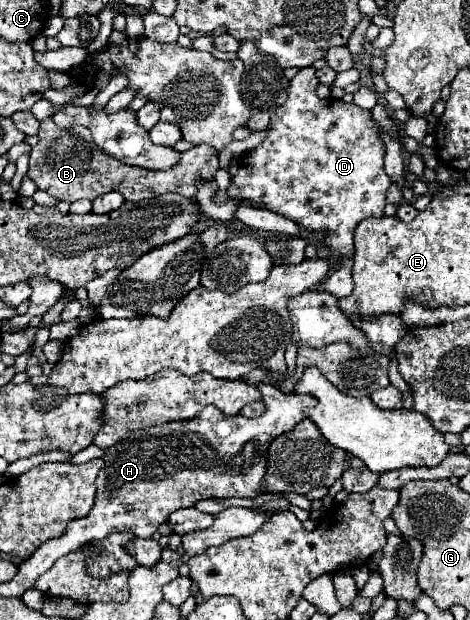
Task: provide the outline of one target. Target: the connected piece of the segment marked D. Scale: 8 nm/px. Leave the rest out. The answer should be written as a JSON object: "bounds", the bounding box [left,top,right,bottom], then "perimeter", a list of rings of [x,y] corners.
{"bounds":[228,67,390,297],"perimeter":[[[314,67],[298,71],[290,81],[288,101],[276,109],[270,119],[270,131],[266,141],[252,149],[240,163],[238,173],[234,175],[228,193],[236,199],[250,199],[266,203],[274,213],[280,213],[310,231],[324,231],[324,245],[332,251],[332,257],[338,261],[336,273],[330,273],[324,281],[316,285],[320,291],[328,291],[336,297],[350,295],[352,291],[352,267],[354,267],[354,245],[352,233],[354,227],[368,217],[382,217],[386,205],[386,191],[390,187],[390,177],[384,171],[384,139],[378,131],[378,125],[372,117],[372,111],[362,109],[354,103],[344,103],[340,99],[318,99],[316,87],[319,80],[314,75]]]}

